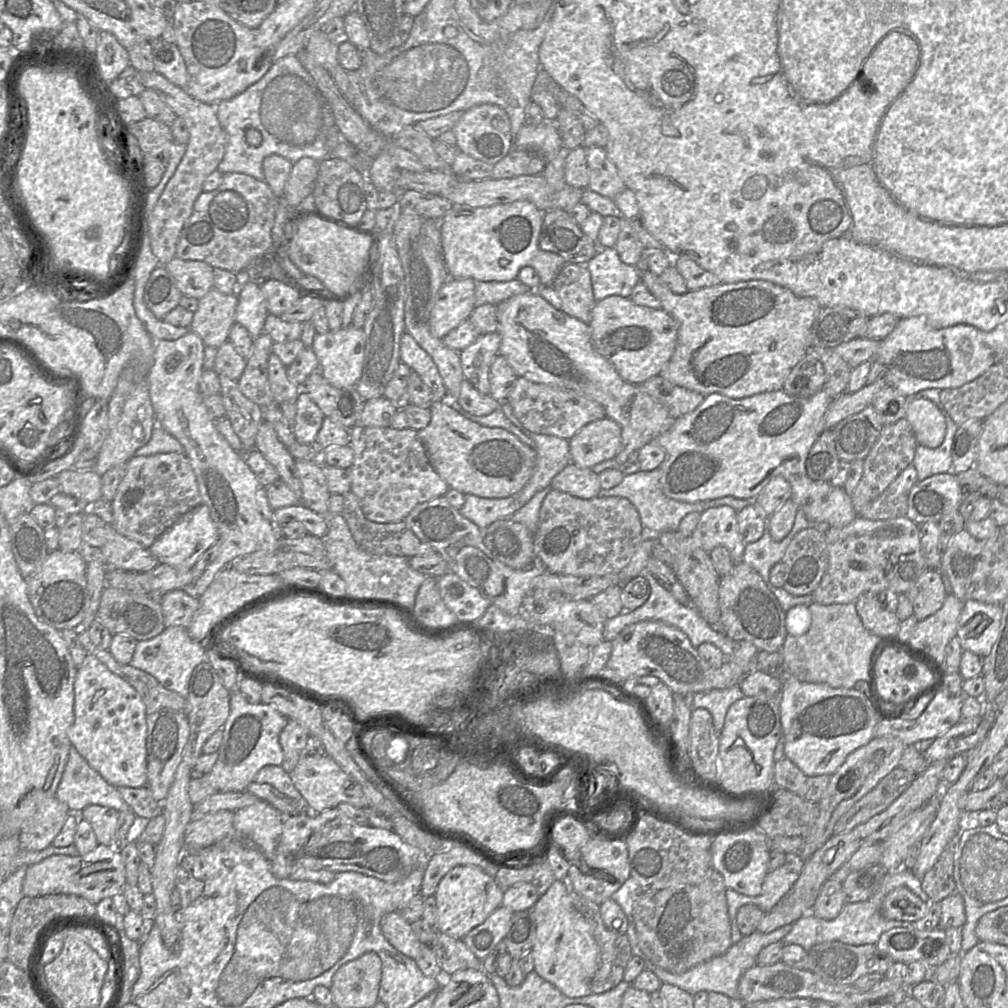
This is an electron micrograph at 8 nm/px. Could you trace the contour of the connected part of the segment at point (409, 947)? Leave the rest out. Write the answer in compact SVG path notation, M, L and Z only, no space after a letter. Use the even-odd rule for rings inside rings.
M390 912L381 919L381 930L385 938L398 951L415 960L424 944L399 912Z

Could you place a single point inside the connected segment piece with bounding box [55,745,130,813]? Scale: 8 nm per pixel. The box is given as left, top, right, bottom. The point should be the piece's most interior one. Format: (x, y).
(80, 785)

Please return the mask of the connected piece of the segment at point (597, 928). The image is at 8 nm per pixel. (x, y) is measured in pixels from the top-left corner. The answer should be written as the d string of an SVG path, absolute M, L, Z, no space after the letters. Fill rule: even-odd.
M568 875L561 881L565 885L576 910L589 922L594 939L599 946L599 965L590 983L591 991L593 994L601 994L609 991L623 980L626 965L633 956L627 934L619 934L618 932L609 930L601 918L600 905L576 893Z

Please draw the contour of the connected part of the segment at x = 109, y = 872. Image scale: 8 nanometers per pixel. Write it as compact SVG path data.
M98 844L85 855L52 855L39 863L29 865L23 879L24 896L36 897L53 893L79 895L93 905L106 897L113 897L126 884L125 865L119 847Z

